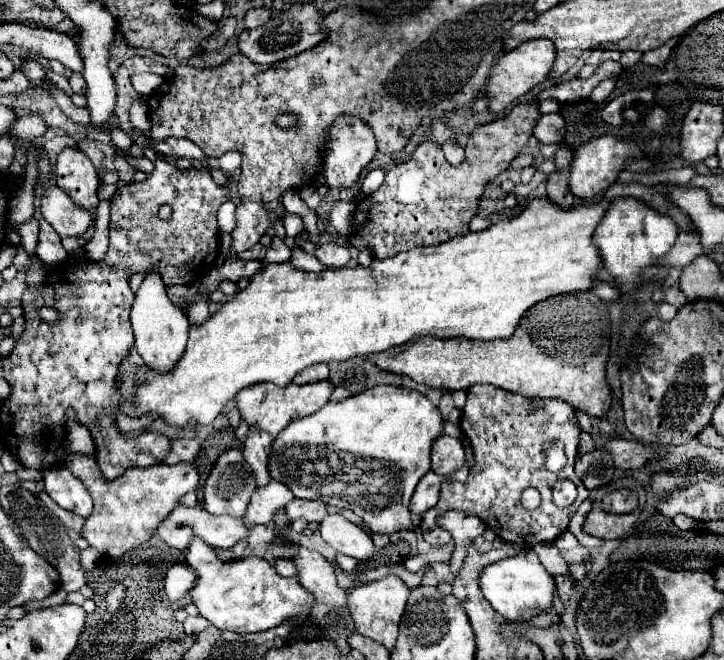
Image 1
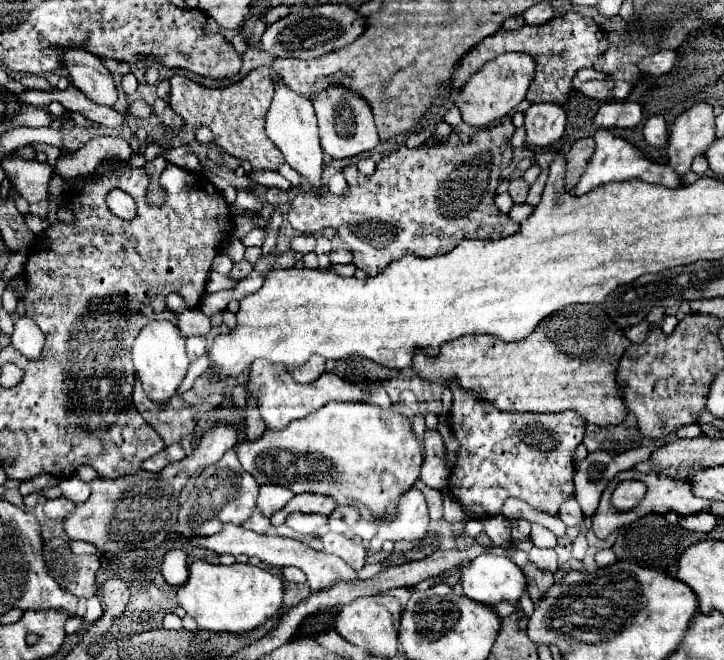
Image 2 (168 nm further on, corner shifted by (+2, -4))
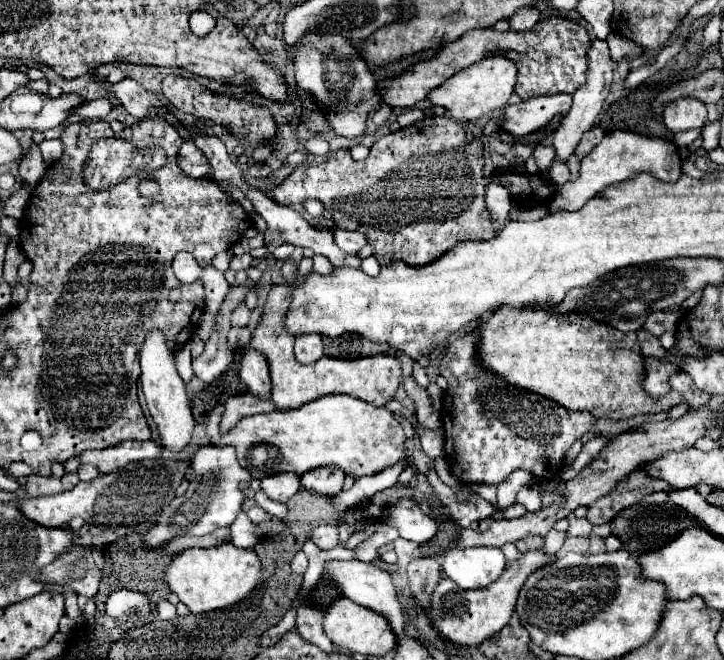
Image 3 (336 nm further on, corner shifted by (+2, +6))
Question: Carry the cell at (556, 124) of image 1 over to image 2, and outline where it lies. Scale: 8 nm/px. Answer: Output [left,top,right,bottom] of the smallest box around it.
[524,103,566,147]

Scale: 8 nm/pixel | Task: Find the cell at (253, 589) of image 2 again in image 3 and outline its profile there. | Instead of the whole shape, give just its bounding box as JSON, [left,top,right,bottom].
[164,541,260,613]

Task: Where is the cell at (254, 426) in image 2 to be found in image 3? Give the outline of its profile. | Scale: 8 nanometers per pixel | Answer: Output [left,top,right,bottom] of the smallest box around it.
[240,347,270,397]

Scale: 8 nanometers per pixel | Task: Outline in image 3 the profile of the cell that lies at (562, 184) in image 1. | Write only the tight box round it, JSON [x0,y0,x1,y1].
[576,127,604,159]

